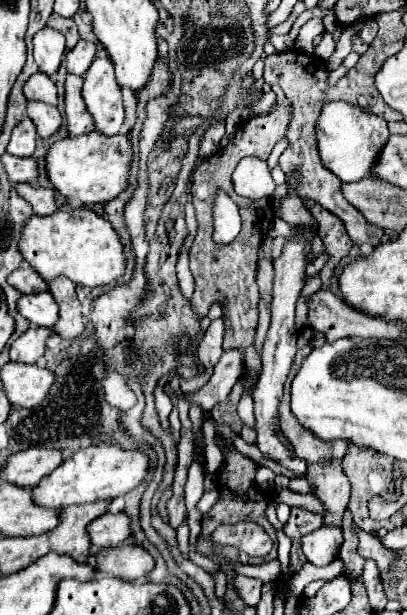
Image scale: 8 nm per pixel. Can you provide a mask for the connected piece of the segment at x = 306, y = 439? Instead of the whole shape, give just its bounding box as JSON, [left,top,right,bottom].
[280,378,348,464]

